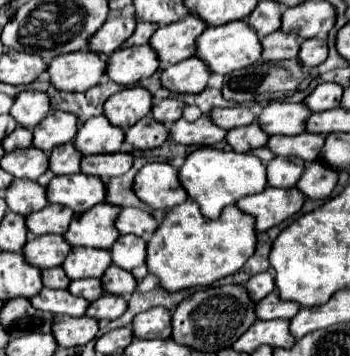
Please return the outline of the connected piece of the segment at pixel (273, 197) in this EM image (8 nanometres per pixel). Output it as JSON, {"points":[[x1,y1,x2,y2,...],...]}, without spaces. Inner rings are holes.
{"points":[[266,187,260,195,242,197,236,205,256,217,256,231,268,231,270,227,290,219,304,205,304,193,298,187,280,189]]}

